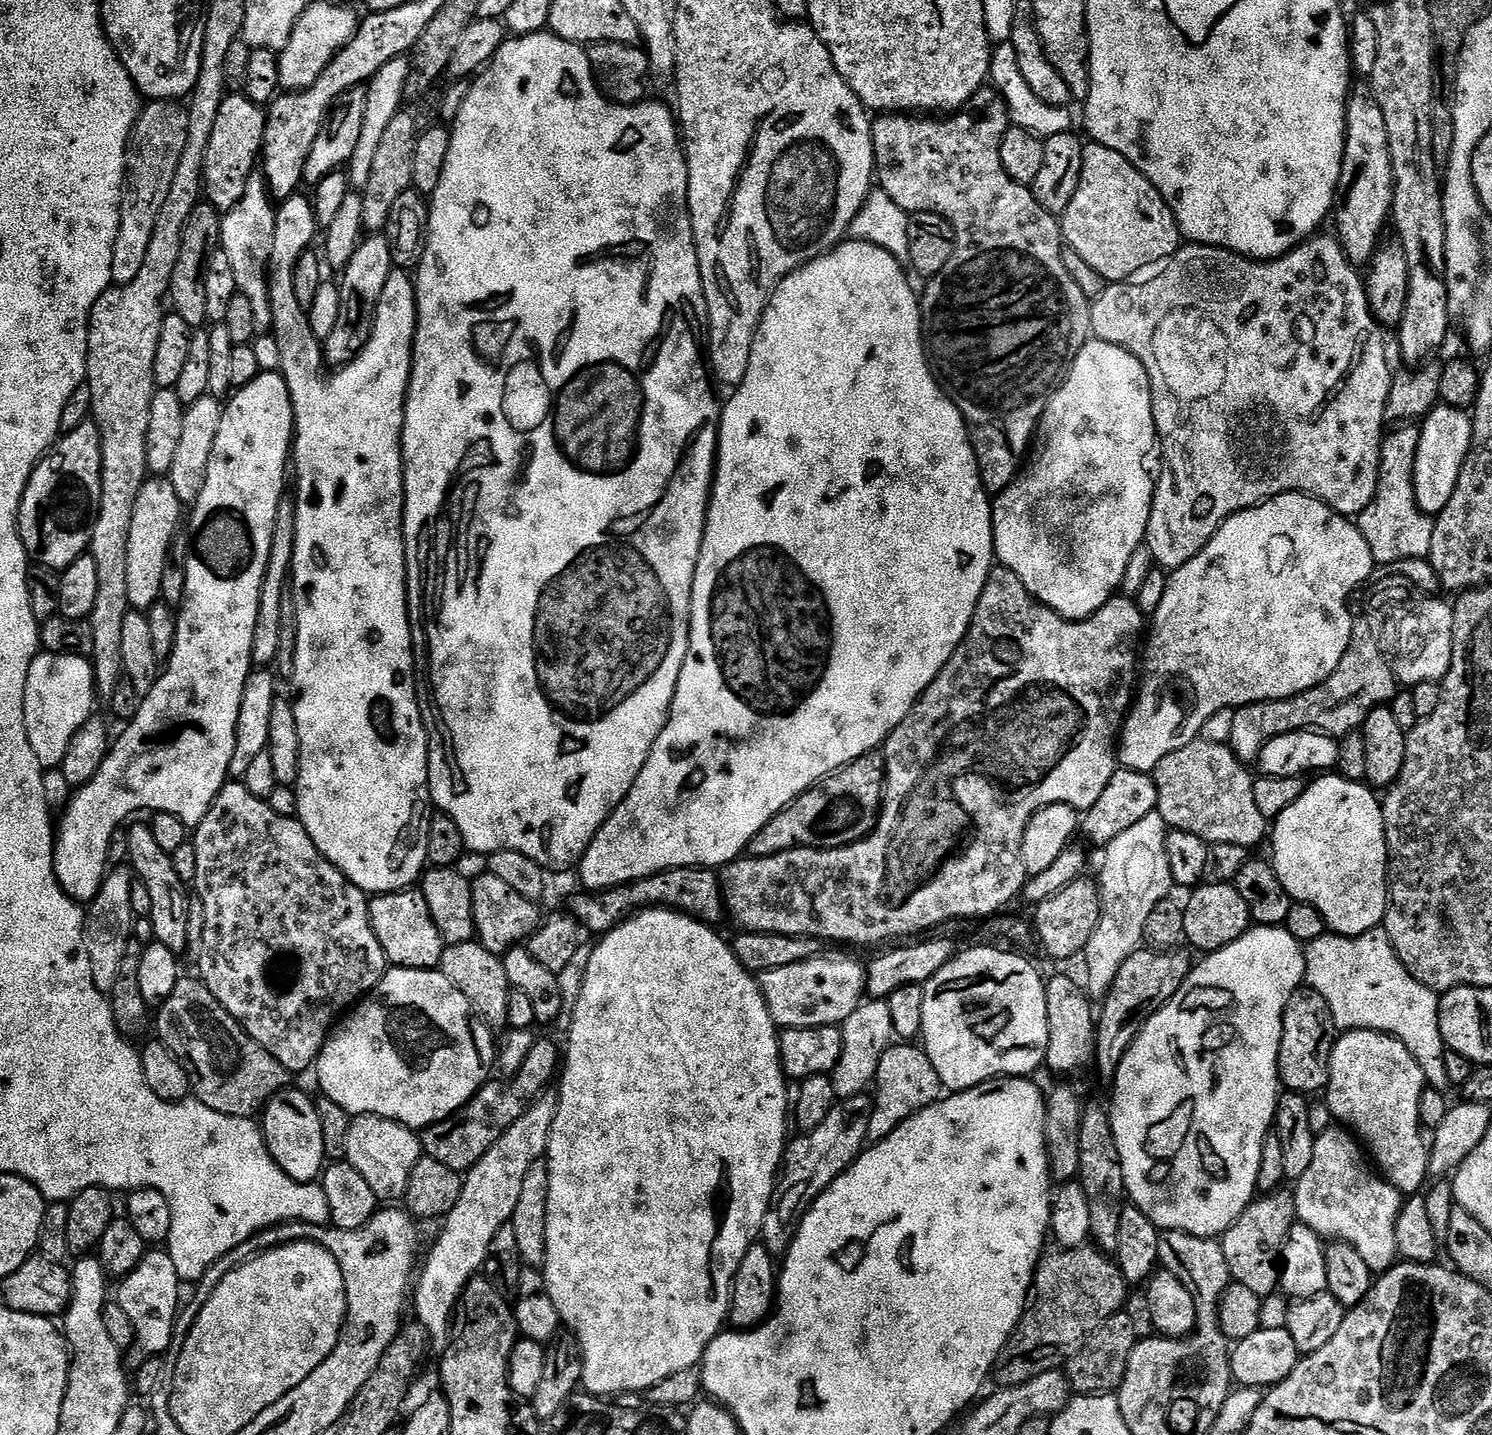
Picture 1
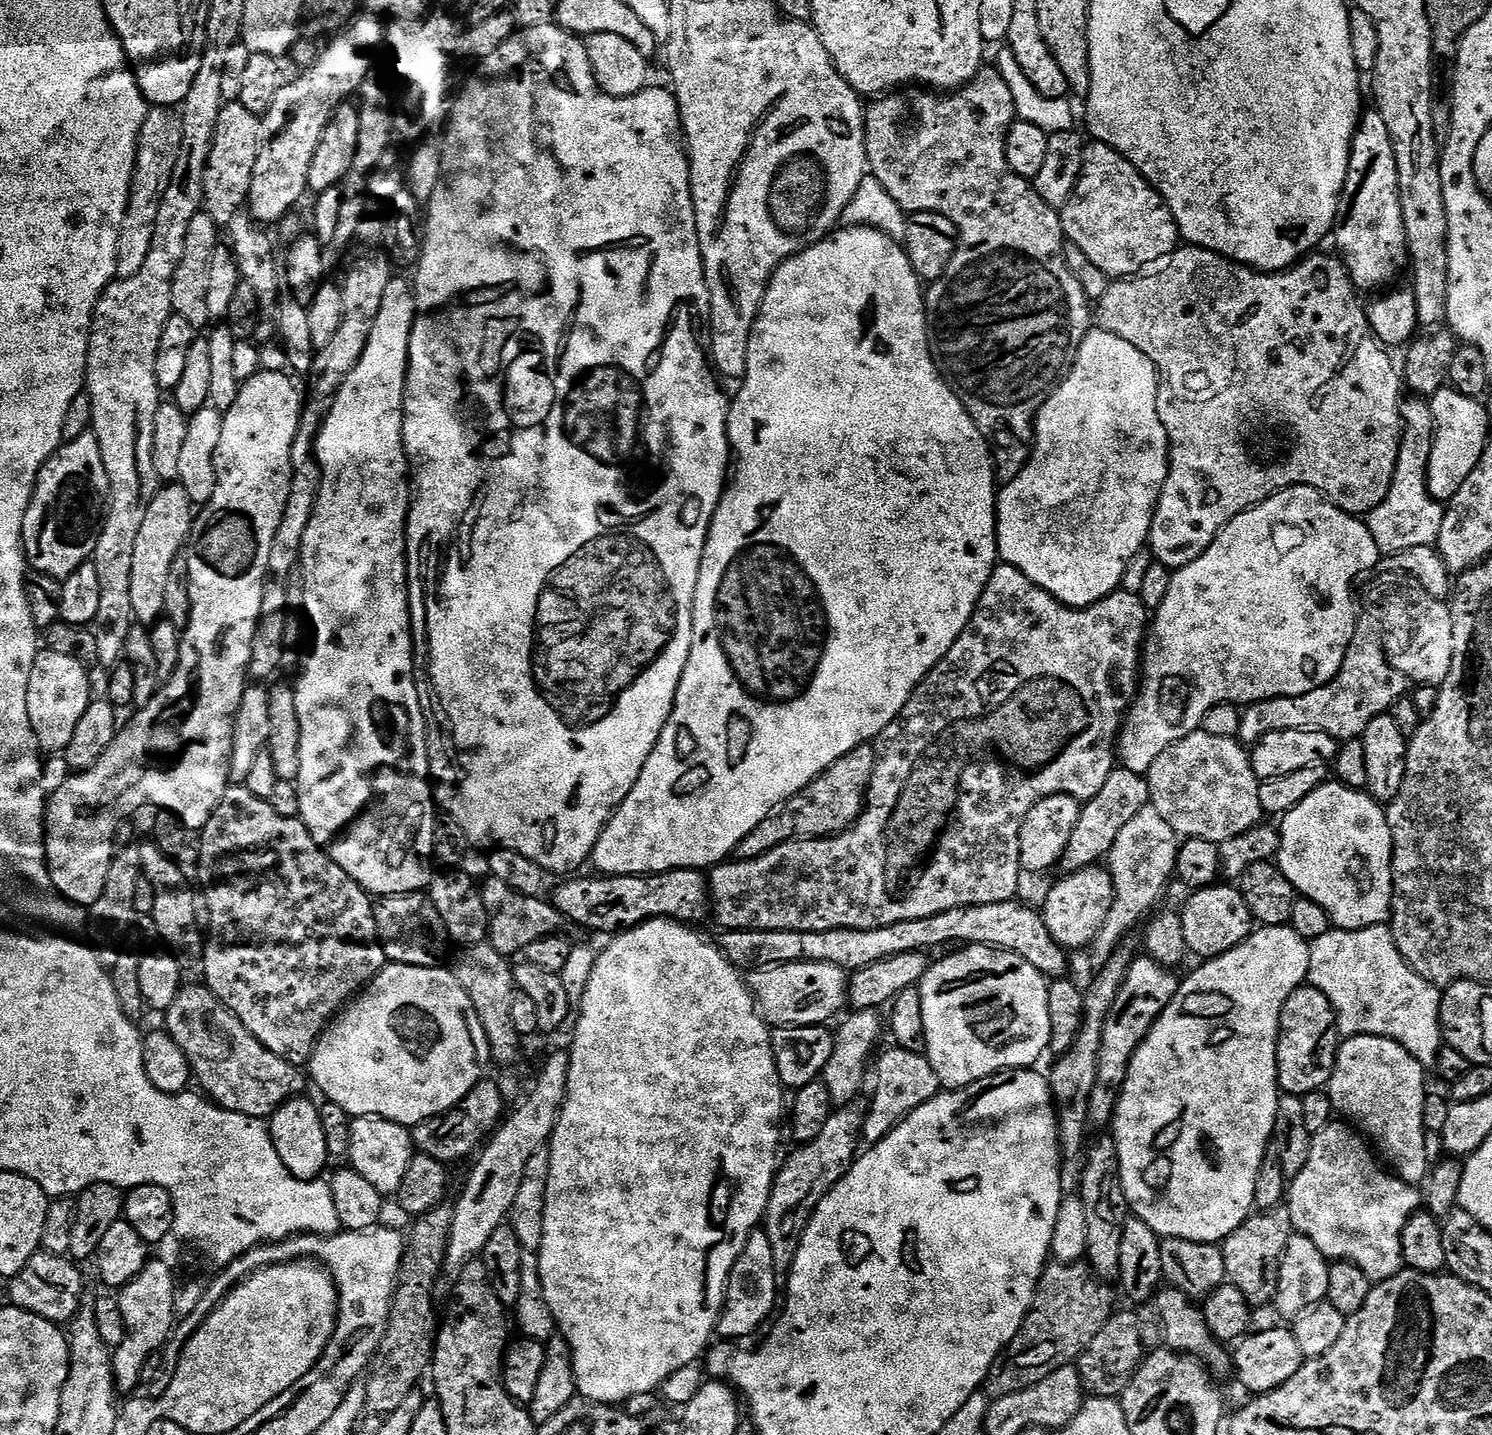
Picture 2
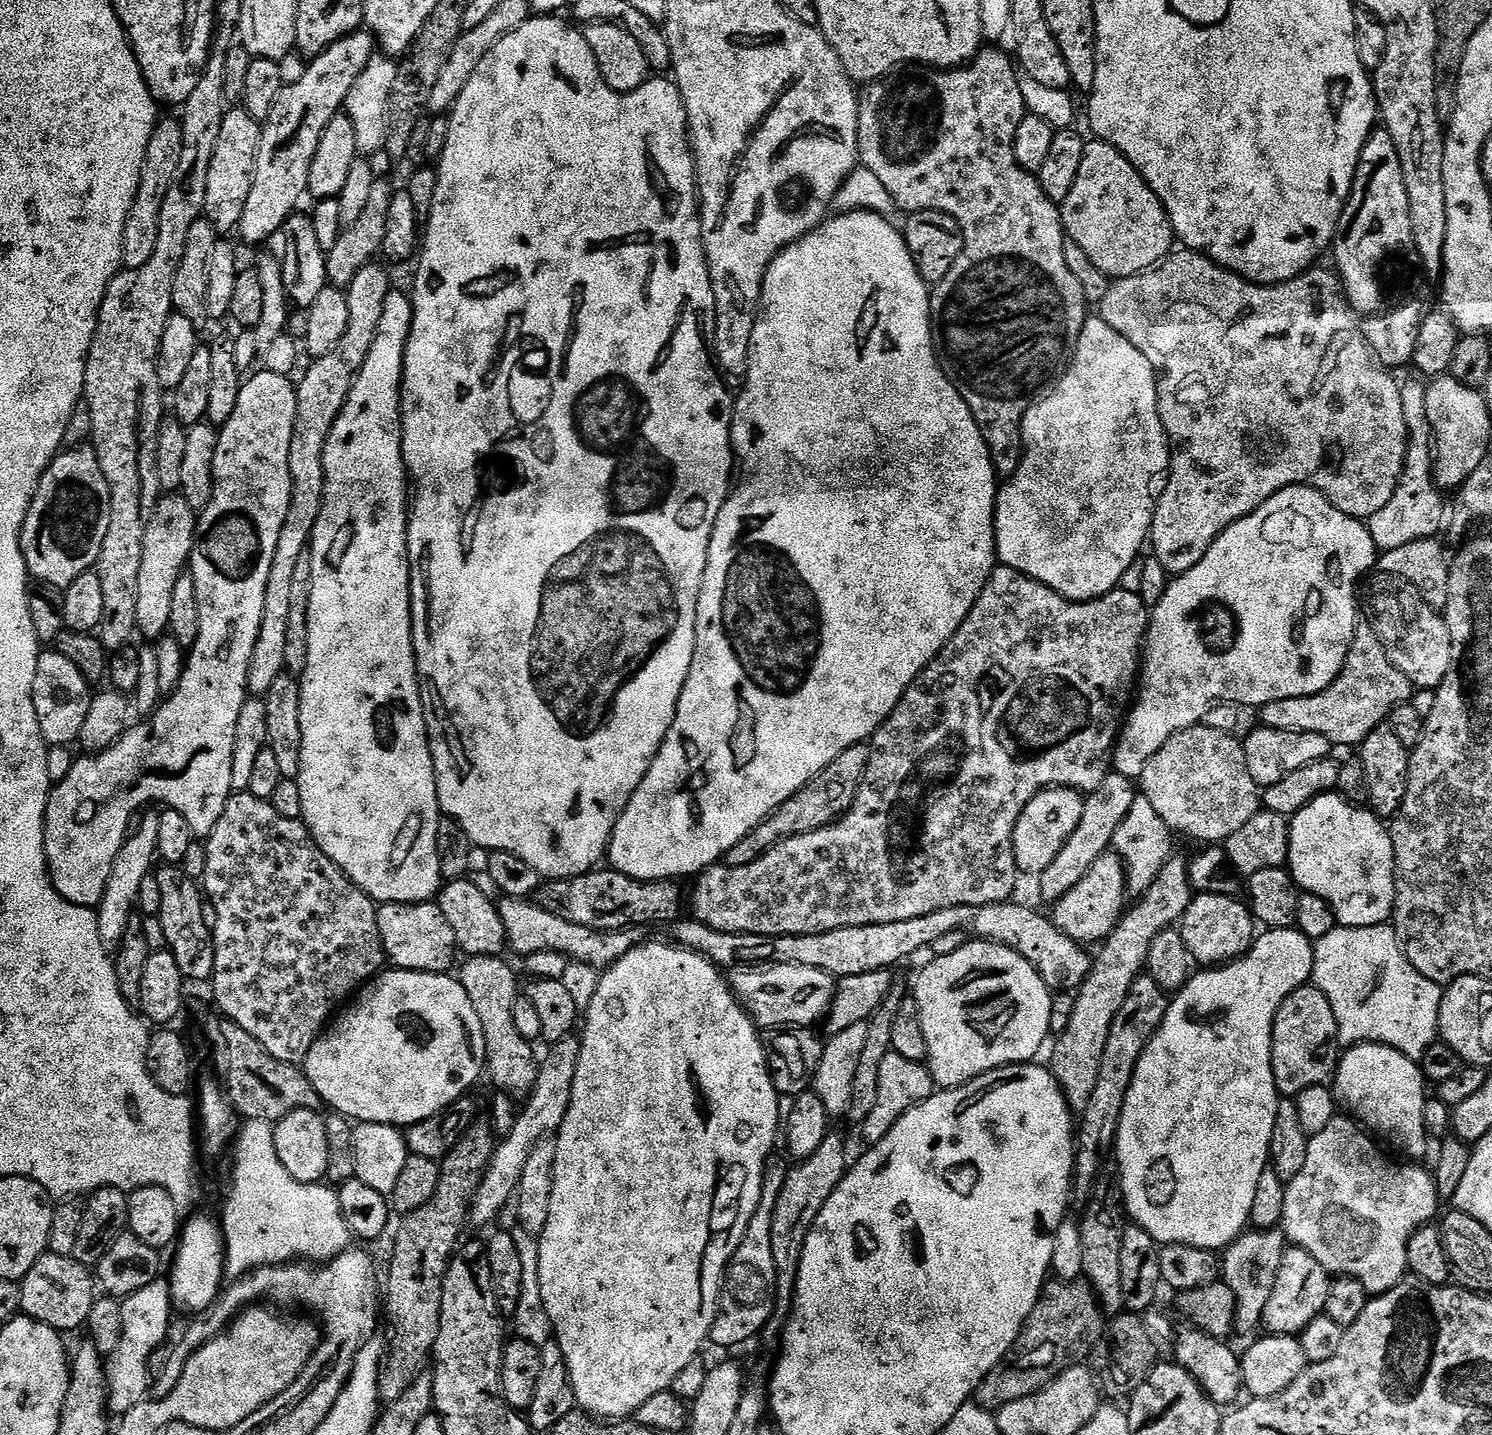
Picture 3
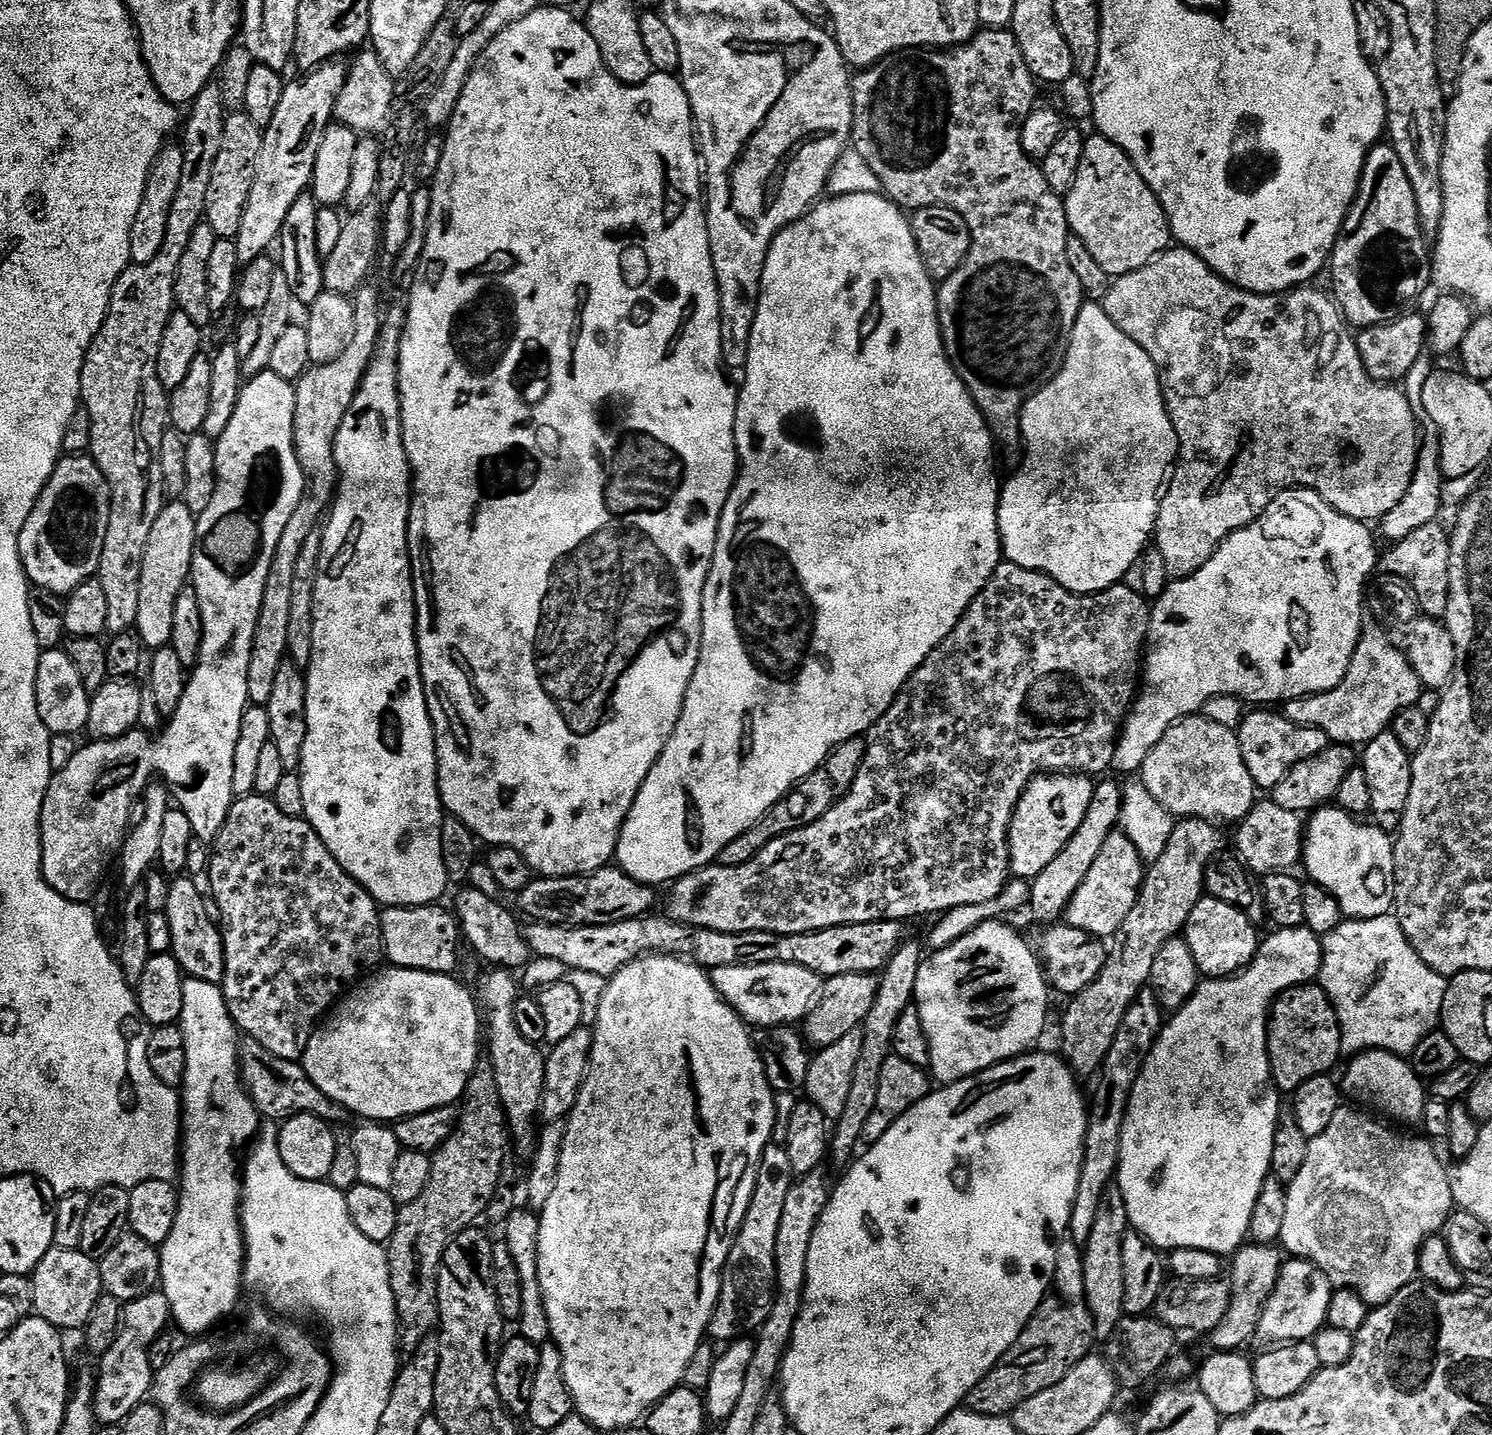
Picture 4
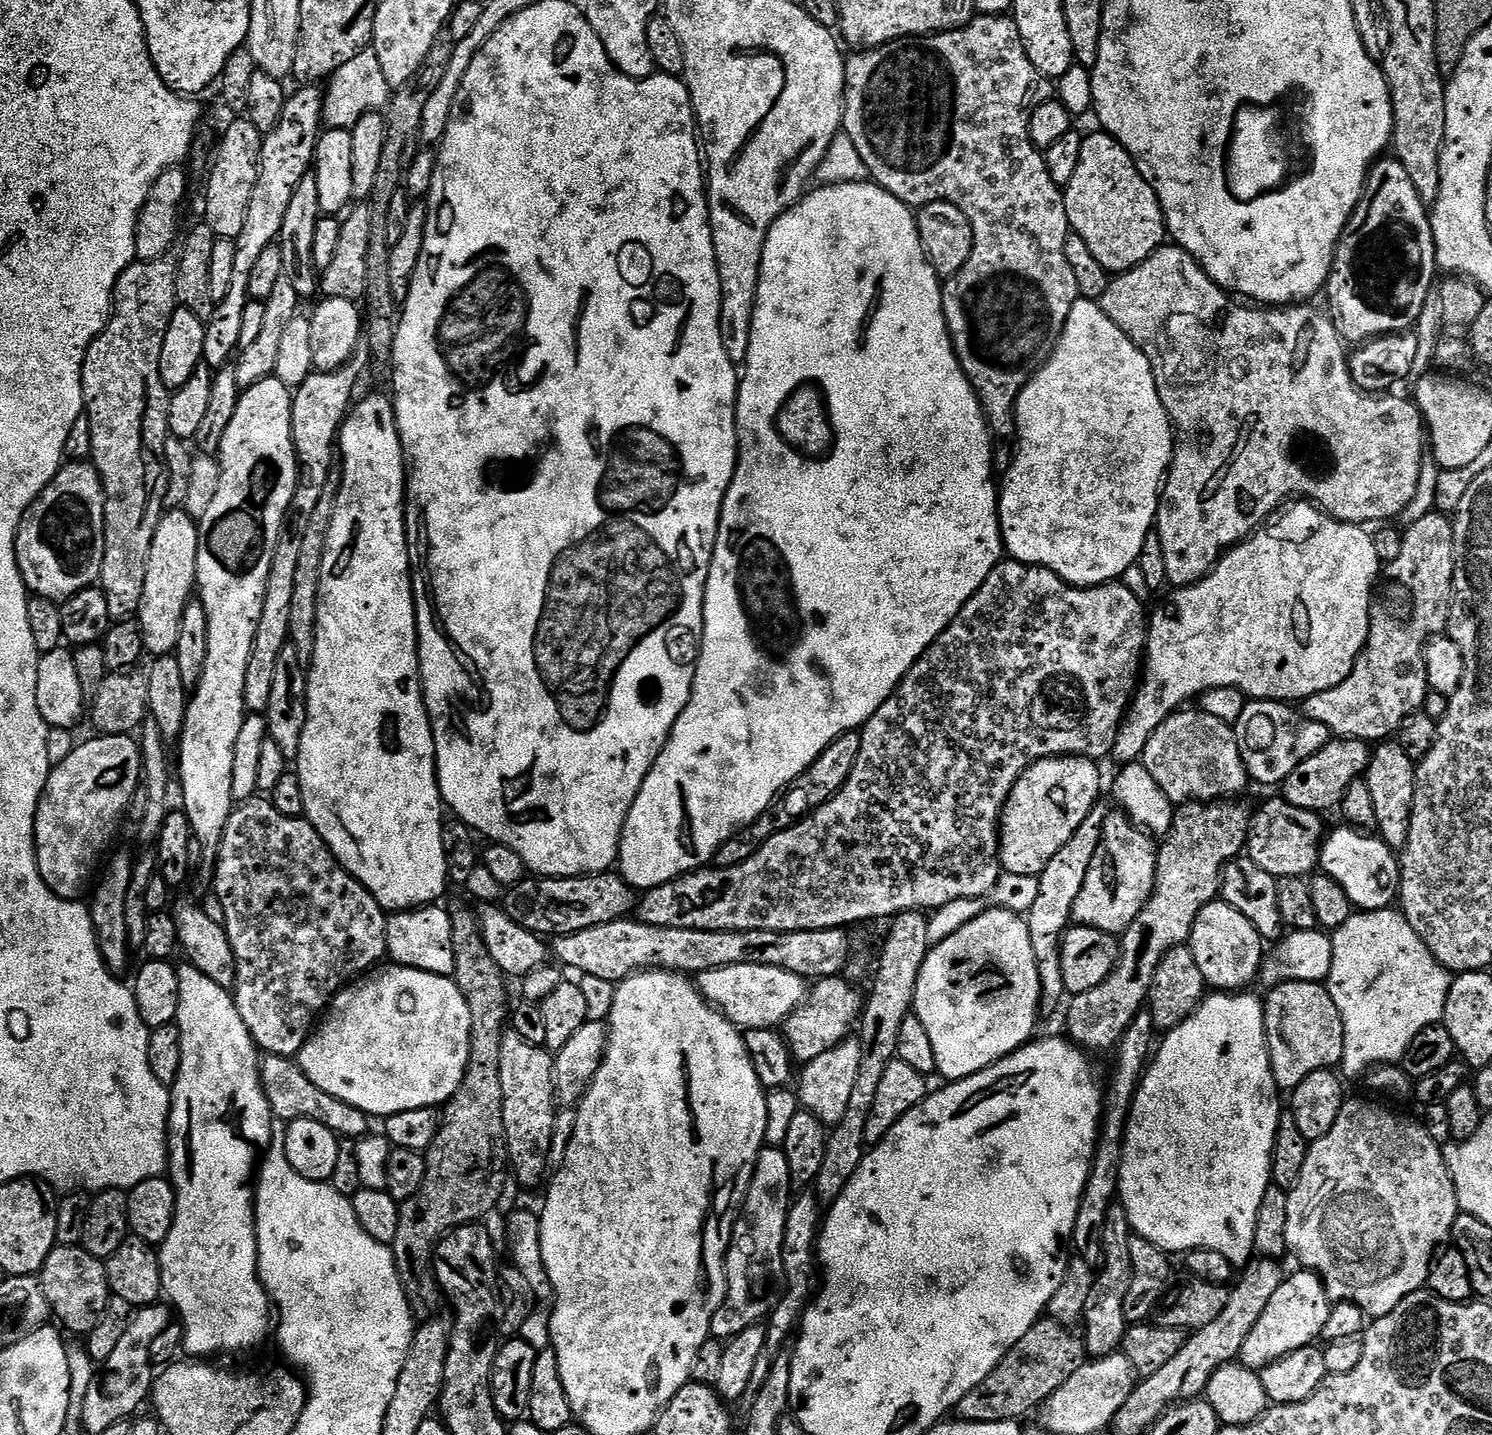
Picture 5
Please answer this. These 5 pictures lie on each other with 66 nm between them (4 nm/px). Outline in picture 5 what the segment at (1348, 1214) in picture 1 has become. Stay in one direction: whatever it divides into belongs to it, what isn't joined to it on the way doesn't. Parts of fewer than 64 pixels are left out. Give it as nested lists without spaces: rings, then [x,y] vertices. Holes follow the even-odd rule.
[[[1345,1099],[1338,1114],[1337,1121],[1330,1128],[1330,1132],[1322,1138],[1309,1143],[1306,1154],[1306,1166],[1302,1166],[1302,1174],[1296,1185],[1288,1192],[1290,1198],[1290,1214],[1286,1217],[1286,1242],[1288,1252],[1301,1260],[1305,1269],[1311,1270],[1319,1276],[1329,1300],[1339,1302],[1349,1300],[1351,1304],[1359,1306],[1365,1317],[1375,1318],[1390,1314],[1402,1298],[1421,1291],[1427,1285],[1428,1271],[1432,1265],[1432,1254],[1437,1248],[1447,1245],[1452,1235],[1452,1227],[1457,1216],[1461,1215],[1460,1203],[1454,1190],[1454,1182],[1450,1170],[1444,1161],[1443,1147],[1424,1129],[1419,1119],[1411,1120],[1408,1116],[1399,1116],[1380,1104],[1371,1104],[1368,1100]]]

